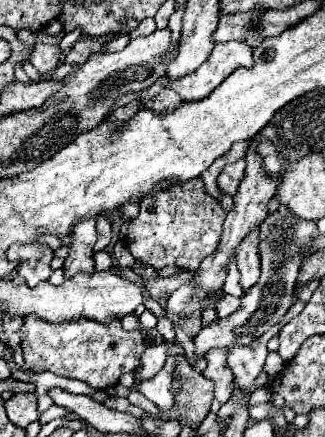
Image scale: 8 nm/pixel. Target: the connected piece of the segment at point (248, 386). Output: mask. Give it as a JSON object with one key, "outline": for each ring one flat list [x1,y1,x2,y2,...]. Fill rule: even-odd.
{"outline":[[297,300,288,310,284,318,274,327,270,328,258,338,258,346,256,348,248,348,248,346,230,346,228,348,228,366,234,372,236,384,248,392,256,390,256,374,262,372,264,360,268,356,266,350,266,342,271,337,277,336,280,329,285,326,292,318,296,317,304,309,305,303]]}

